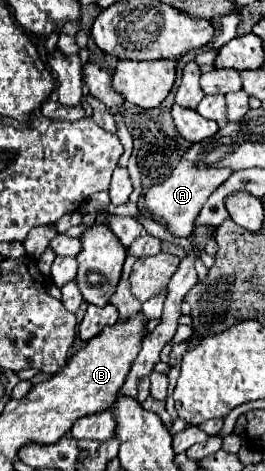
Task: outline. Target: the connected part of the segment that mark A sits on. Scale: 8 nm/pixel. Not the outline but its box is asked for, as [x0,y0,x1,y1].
[145,160,231,238]

